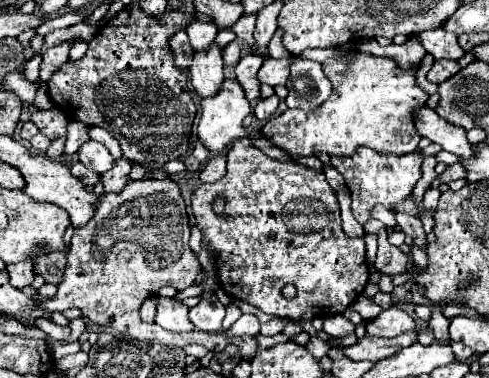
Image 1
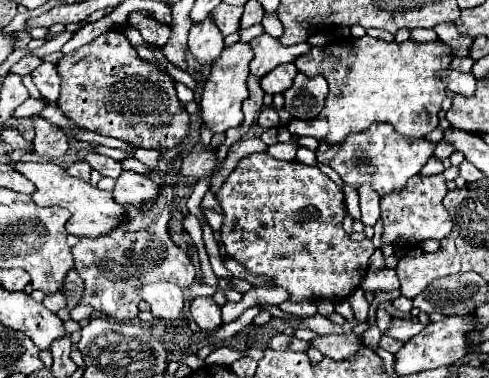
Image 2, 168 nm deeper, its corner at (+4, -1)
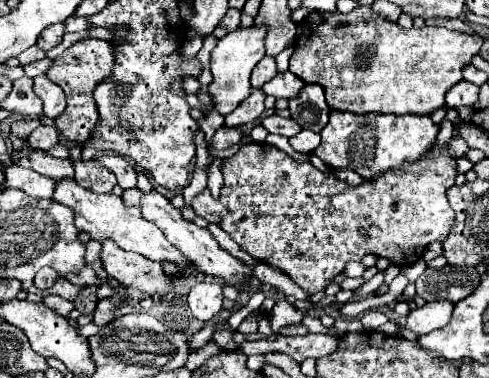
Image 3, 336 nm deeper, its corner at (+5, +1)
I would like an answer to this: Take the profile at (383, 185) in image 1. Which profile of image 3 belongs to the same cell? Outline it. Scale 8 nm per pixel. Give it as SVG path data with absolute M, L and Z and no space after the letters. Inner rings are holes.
M331 112L329 124L321 130L321 144L313 150L327 166L337 170L355 170L365 180L383 174L385 170L403 166L405 162L417 162L425 150L429 150L437 138L439 128L429 116L397 116L397 114L351 114Z

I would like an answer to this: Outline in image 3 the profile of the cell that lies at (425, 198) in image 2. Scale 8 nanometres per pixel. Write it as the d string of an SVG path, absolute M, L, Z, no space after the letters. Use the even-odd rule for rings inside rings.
M259 142L244 146L243 150L223 162L221 172L225 182L219 198L213 198L209 190L203 190L191 202L195 214L223 228L255 260L281 270L307 294L323 290L325 282L335 274L341 274L347 262L359 262L365 254L383 256L401 266L413 264L421 258L429 242L443 242L455 222L445 192L455 184L457 170L455 158L447 154L447 146L441 148L435 144L425 156L421 156L421 160L407 162L405 166L389 170L357 188L319 172L311 162L295 162L283 150ZM359 228L365 228L369 236L363 238Z

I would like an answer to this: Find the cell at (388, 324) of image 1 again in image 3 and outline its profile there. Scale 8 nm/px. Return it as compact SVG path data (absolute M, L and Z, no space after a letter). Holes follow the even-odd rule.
M427 302L421 308L413 308L407 316L405 328L417 336L429 334L437 328L443 328L451 318L453 304L451 302Z

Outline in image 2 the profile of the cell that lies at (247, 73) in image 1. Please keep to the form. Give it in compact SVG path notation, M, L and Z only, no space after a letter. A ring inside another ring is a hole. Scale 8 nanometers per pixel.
M250 76L248 78L248 88L250 88L250 98L242 104L242 110L244 110L244 122L242 122L242 128L250 129L250 126L256 122L258 118L258 112L262 110L262 88L260 88L260 78L256 76Z

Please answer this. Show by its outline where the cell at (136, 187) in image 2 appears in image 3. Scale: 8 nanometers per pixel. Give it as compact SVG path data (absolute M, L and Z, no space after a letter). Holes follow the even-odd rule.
M135 186L133 190L125 190L121 198L123 198L125 206L137 206L137 208L141 210L141 214L143 214L145 220L155 222L155 224L163 230L165 238L167 238L173 246L177 246L177 250L181 250L181 252L187 256L187 260L191 260L203 274L221 276L221 278L225 278L227 284L233 284L233 286L249 284L251 266L245 266L243 262L239 262L237 258L233 258L227 250L223 250L223 248L219 246L219 242L211 236L211 232L209 232L207 228L199 228L197 224L185 220L183 214L181 214L179 210L175 210L173 204L171 204L165 196L161 196L157 190L143 192L143 190L139 190L139 188Z

